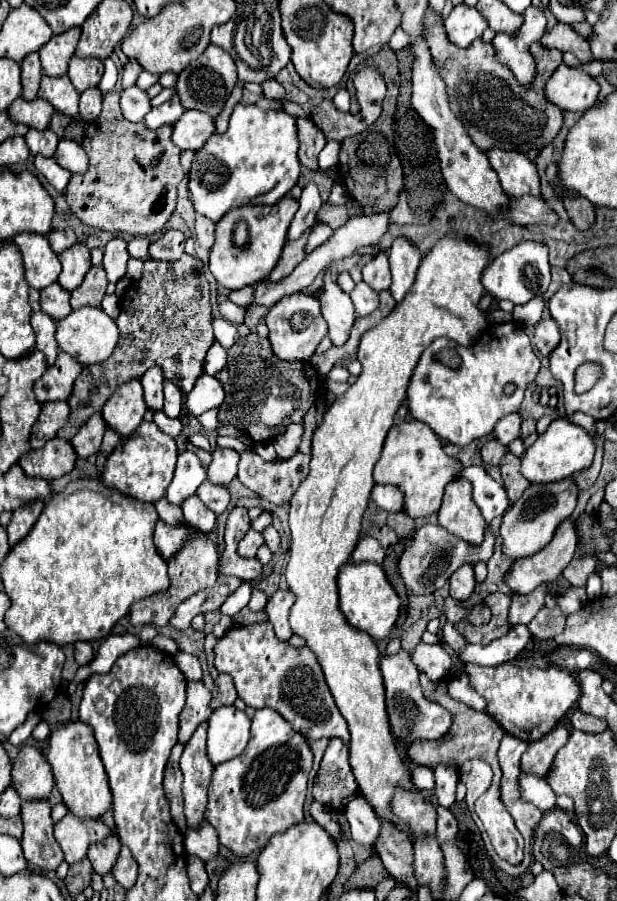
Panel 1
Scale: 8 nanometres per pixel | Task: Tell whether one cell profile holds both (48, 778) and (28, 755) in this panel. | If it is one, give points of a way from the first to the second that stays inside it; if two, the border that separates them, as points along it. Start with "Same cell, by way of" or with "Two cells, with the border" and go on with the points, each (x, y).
Same cell, by way of (42, 764)

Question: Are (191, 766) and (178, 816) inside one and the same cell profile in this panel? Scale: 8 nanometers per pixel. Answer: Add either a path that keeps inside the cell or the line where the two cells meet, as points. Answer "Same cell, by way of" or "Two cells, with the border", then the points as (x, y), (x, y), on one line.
Two cells, with the border (185, 744), (182, 756), (179, 760), (179, 766), (183, 775), (184, 813), (186, 816), (187, 826)

